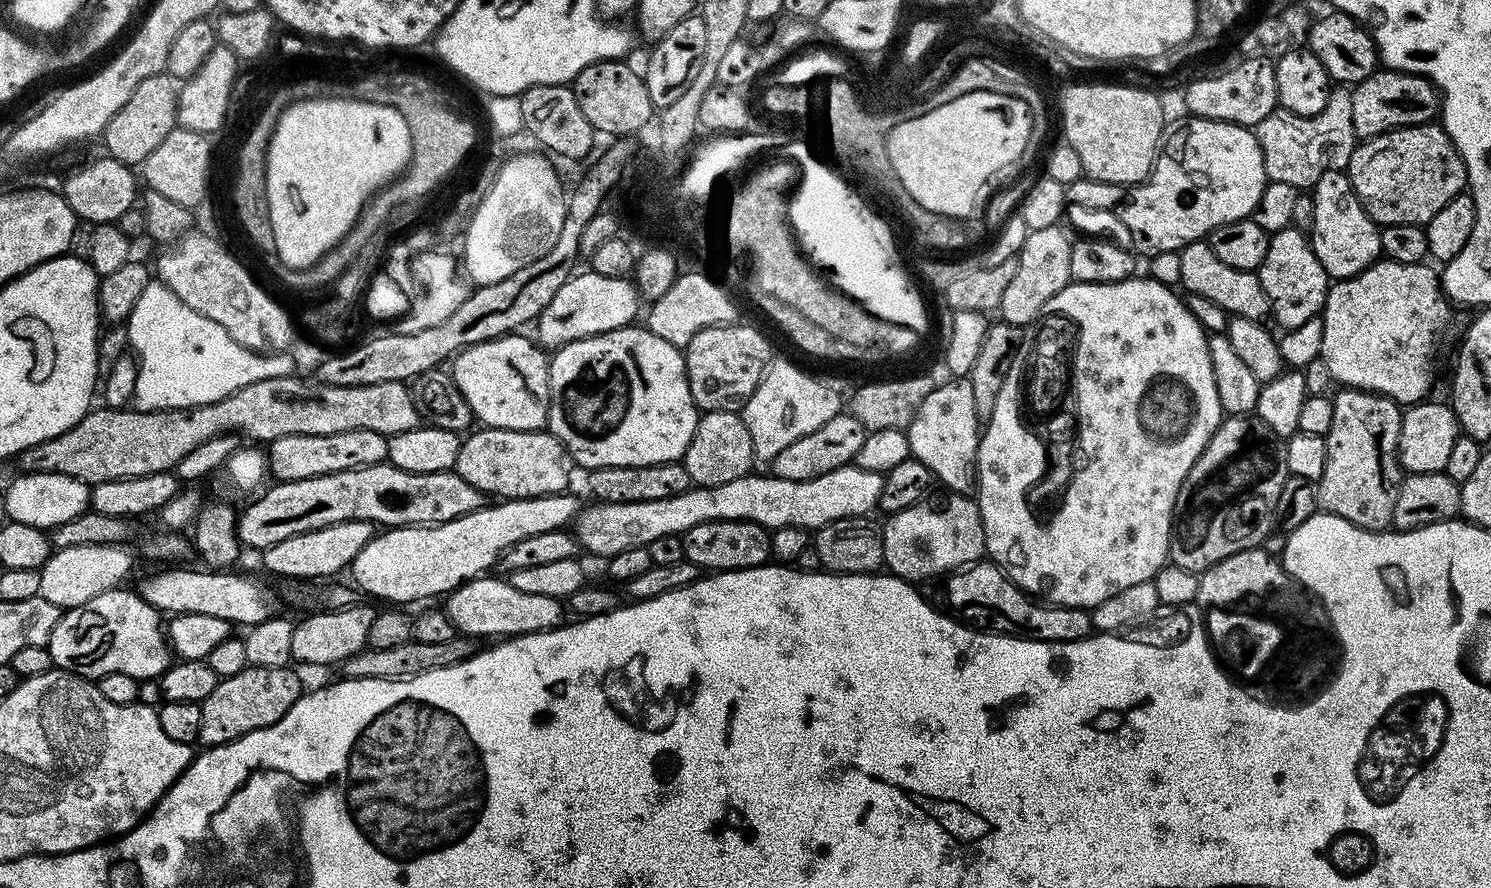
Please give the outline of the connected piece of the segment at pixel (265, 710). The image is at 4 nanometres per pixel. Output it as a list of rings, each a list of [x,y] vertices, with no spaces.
[[[295,667],[242,669],[238,674],[225,676],[214,686],[210,698],[199,704],[202,723],[198,729],[198,741],[205,749],[217,748],[234,742],[254,730],[274,726],[298,702],[302,695],[300,676]]]

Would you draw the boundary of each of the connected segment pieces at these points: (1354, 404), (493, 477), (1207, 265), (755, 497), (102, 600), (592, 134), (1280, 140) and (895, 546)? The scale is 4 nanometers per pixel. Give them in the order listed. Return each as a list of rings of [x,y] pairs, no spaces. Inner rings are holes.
[[[1341,387],[1339,391],[1335,393],[1332,402],[1334,422],[1330,425],[1328,435],[1324,437],[1326,466],[1322,469],[1322,478],[1316,484],[1316,502],[1319,511],[1346,518],[1348,525],[1353,528],[1383,532],[1392,528],[1394,505],[1398,502],[1402,479],[1400,458],[1396,454],[1402,408],[1389,396],[1380,396],[1377,392],[1362,392],[1359,388],[1345,387]]]
[[[481,427],[480,432],[472,430],[460,441],[458,462],[455,471],[470,486],[482,490],[485,497],[505,500],[525,500],[539,496],[558,496],[569,491],[568,483],[572,480],[574,461],[566,446],[558,437],[547,430],[538,432],[519,432],[518,430],[502,430],[501,428]]]
[[[1195,240],[1181,248],[1182,278],[1180,284],[1185,293],[1193,292],[1202,298],[1210,298],[1214,306],[1222,306],[1222,310],[1229,317],[1241,316],[1261,322],[1267,321],[1270,316],[1266,290],[1262,290],[1262,282],[1256,272],[1246,270],[1234,270],[1234,266],[1226,266],[1218,254],[1204,240]]]
[[[855,466],[830,470],[830,474],[822,474],[822,478],[810,478],[806,482],[790,482],[790,478],[771,474],[756,475],[734,478],[734,482],[726,482],[722,486],[693,486],[682,494],[674,494],[674,498],[658,498],[658,502],[592,502],[589,508],[579,509],[574,521],[576,543],[583,551],[585,548],[596,556],[607,558],[622,554],[622,550],[647,548],[654,538],[683,537],[694,526],[702,526],[702,522],[745,520],[769,530],[782,526],[815,530],[835,520],[868,516],[871,508],[879,505],[884,485],[881,473]]]
[[[124,586],[111,588],[98,594],[98,598],[90,598],[90,602],[86,602],[81,608],[69,608],[61,615],[46,645],[52,663],[59,671],[75,672],[77,676],[85,678],[99,678],[106,674],[130,674],[130,678],[142,681],[159,678],[168,665],[173,663],[174,656],[166,639],[161,613],[143,600],[139,591],[127,592],[126,589]]]
[[[568,84],[530,86],[525,92],[520,93],[518,99],[522,106],[524,132],[532,135],[541,144],[541,149],[549,148],[544,150],[553,157],[561,156],[564,160],[587,161],[593,155],[592,147],[598,139],[597,130],[590,126],[590,121],[583,116],[582,109],[578,107],[578,98],[574,98]]]
[[[1336,86],[1329,91],[1326,106],[1318,114],[1296,116],[1293,112],[1277,110],[1262,118],[1254,131],[1262,150],[1265,177],[1274,182],[1290,182],[1298,190],[1308,190],[1322,174],[1347,169],[1350,154],[1358,143],[1351,101],[1351,91]]]
[[[964,494],[943,495],[929,495],[914,506],[893,512],[885,519],[888,521],[882,524],[884,563],[891,575],[909,582],[928,580],[931,576],[944,578],[977,563],[985,555],[979,503]]]

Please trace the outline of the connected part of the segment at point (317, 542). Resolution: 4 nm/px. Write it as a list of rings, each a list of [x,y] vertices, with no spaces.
[[[351,520],[350,522],[342,522],[341,524],[335,524],[334,526],[326,526],[322,530],[310,530],[306,534],[294,534],[294,538],[286,538],[282,542],[278,542],[274,546],[263,549],[262,556],[264,556],[264,568],[268,572],[273,572],[276,576],[285,576],[286,579],[292,580],[288,582],[300,582],[296,580],[320,580],[323,576],[332,576],[328,578],[336,578],[340,571],[351,569],[354,558],[358,558],[358,554],[362,554],[362,546],[366,546],[371,542],[372,537],[377,535],[377,525],[371,524],[369,520]]]

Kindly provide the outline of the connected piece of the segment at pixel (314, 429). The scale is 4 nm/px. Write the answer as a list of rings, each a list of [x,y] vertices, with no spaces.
[[[299,375],[291,376],[275,376],[274,378],[262,378],[262,382],[250,382],[250,386],[242,386],[242,390],[234,390],[234,394],[230,394],[226,398],[222,398],[218,402],[210,402],[209,404],[199,404],[193,408],[157,408],[154,412],[145,412],[143,410],[129,410],[128,408],[110,408],[107,406],[93,407],[82,419],[74,426],[70,426],[70,430],[66,430],[62,434],[58,434],[58,438],[50,438],[46,442],[38,442],[38,446],[30,446],[19,456],[15,457],[14,464],[20,467],[21,473],[27,474],[62,474],[66,478],[74,478],[78,482],[89,486],[101,484],[102,482],[110,482],[111,480],[125,480],[126,478],[134,478],[135,476],[145,476],[146,474],[158,474],[159,472],[172,472],[178,462],[182,462],[182,458],[186,458],[186,454],[190,454],[190,450],[195,450],[197,446],[202,446],[202,442],[210,442],[210,438],[215,436],[227,436],[229,434],[239,434],[241,437],[247,438],[249,441],[260,442],[256,440],[264,440],[263,442],[271,442],[278,438],[286,438],[290,434],[342,434],[350,430],[374,430],[374,434],[382,434],[383,436],[393,436],[394,434],[402,434],[402,430],[414,430],[421,427],[422,421],[418,410],[412,401],[412,394],[407,383],[399,384],[398,382],[374,382],[374,386],[330,386],[319,382],[311,382],[307,384],[304,380],[299,380]]]

